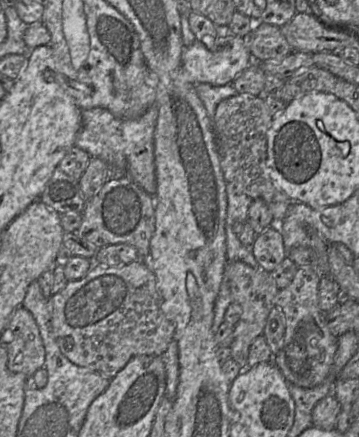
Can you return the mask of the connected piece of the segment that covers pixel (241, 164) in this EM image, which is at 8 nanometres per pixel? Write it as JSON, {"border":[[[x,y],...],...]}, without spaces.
{"border":[[[237,94],[217,105],[212,125],[228,192],[245,194],[251,199],[263,199],[274,222],[281,222],[292,201],[273,184],[268,173],[267,132],[273,118],[264,99],[250,94]]]}

